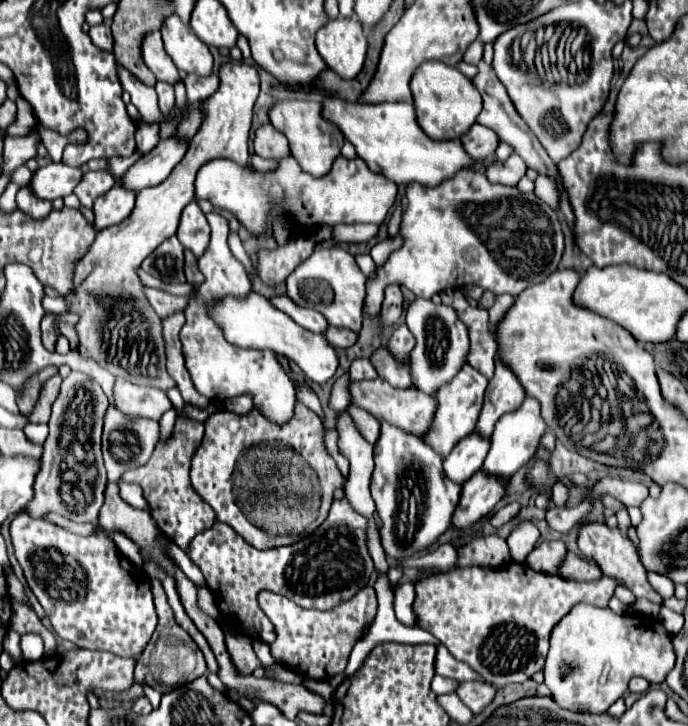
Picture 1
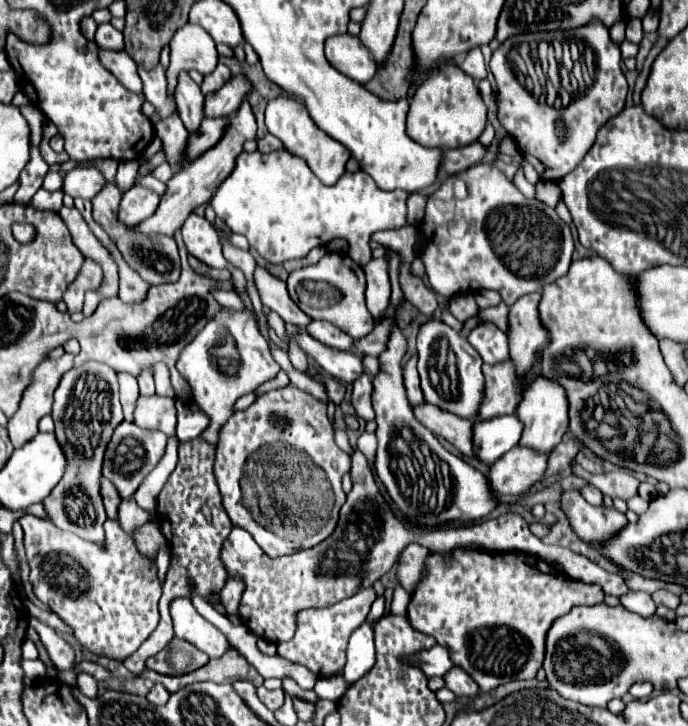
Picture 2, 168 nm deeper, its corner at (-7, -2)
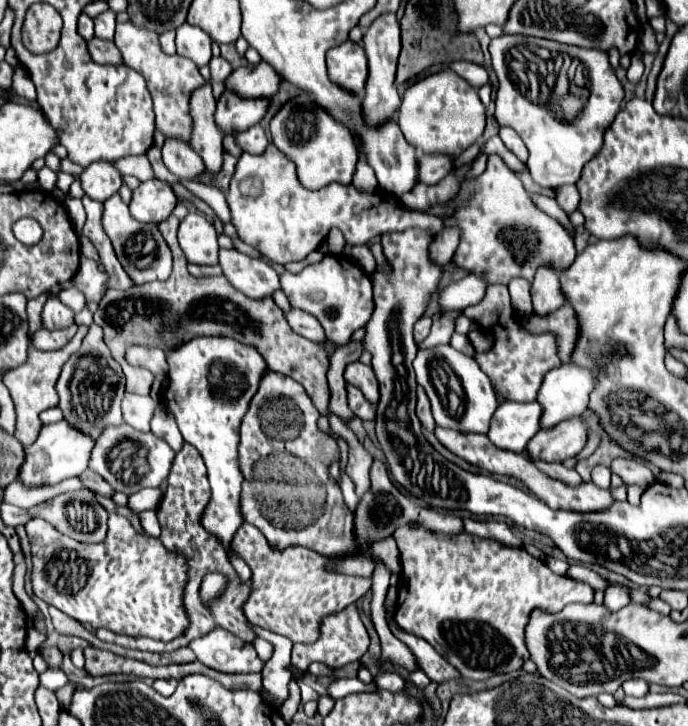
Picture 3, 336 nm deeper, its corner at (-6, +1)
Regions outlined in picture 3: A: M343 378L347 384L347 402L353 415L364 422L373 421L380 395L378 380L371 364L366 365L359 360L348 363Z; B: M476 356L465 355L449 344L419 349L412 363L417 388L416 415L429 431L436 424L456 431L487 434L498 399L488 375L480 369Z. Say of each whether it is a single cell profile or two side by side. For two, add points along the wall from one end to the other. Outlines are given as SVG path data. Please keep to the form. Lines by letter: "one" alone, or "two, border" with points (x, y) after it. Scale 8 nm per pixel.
A: two, border (347, 384), (356, 385), (375, 405)
B: two, border (417, 384), (422, 387), (427, 396), (432, 418), (436, 423)

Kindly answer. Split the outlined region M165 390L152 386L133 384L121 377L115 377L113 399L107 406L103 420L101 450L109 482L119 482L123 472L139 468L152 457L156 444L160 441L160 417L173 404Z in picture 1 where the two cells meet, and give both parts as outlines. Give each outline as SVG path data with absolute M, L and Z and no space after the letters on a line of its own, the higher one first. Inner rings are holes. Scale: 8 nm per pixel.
M115 377L111 403L123 414L159 421L173 407L166 394L160 388L133 384L127 379Z
M110 403L104 414L101 450L109 482L119 482L123 472L139 468L152 457L156 444L160 441L160 421L123 414Z

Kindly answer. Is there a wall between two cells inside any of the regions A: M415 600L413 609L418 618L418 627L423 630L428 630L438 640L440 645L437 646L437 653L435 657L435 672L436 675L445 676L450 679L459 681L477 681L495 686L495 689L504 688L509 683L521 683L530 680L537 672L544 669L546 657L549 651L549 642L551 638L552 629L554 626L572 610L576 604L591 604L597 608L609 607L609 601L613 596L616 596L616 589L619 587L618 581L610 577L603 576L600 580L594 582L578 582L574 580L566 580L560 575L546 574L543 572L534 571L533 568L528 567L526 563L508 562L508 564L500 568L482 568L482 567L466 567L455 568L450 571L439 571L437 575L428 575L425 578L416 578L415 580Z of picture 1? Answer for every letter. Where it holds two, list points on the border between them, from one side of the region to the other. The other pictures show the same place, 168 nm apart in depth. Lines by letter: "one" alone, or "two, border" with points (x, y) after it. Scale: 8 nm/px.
A: two, border (440, 644), (452, 655), (471, 667), (483, 680)

